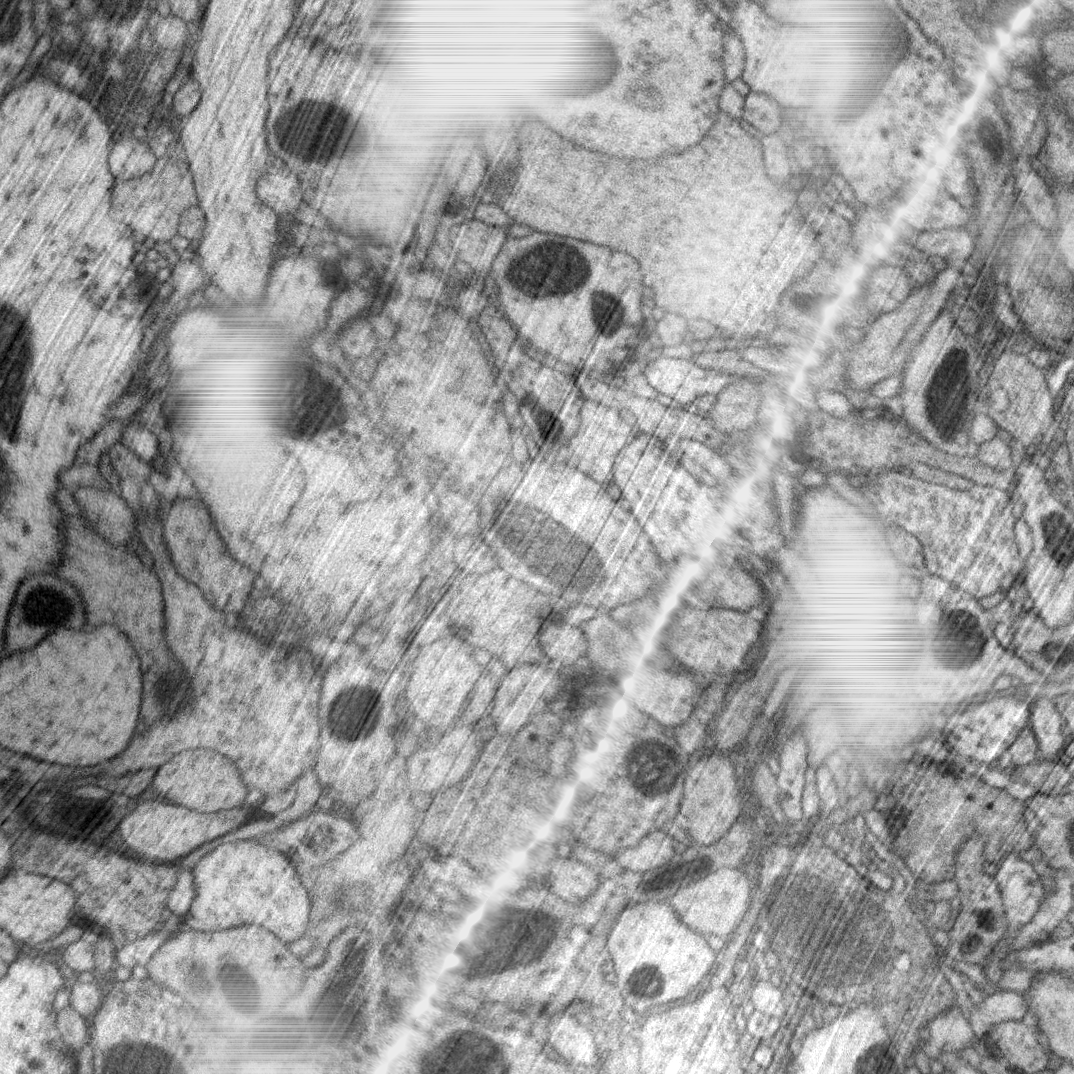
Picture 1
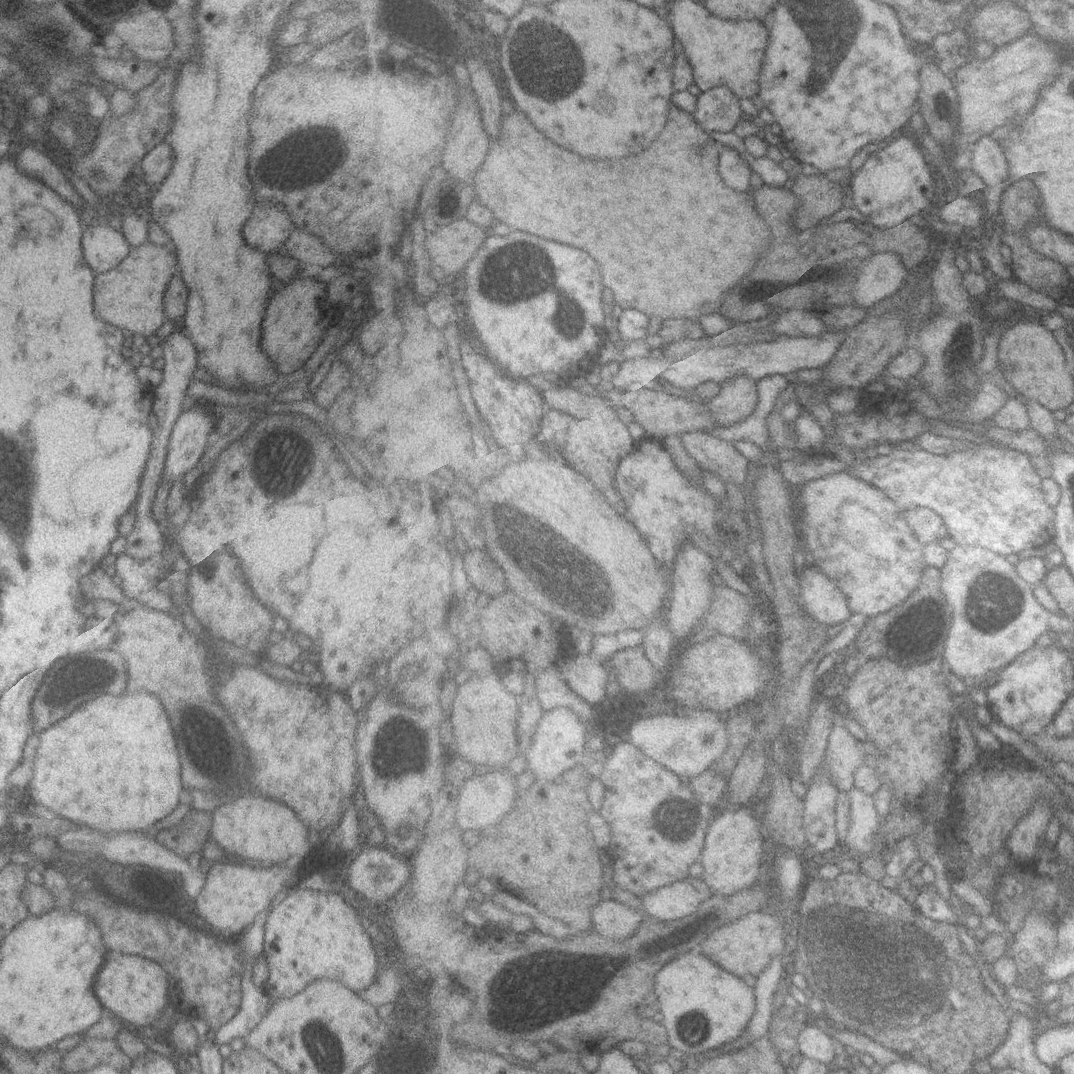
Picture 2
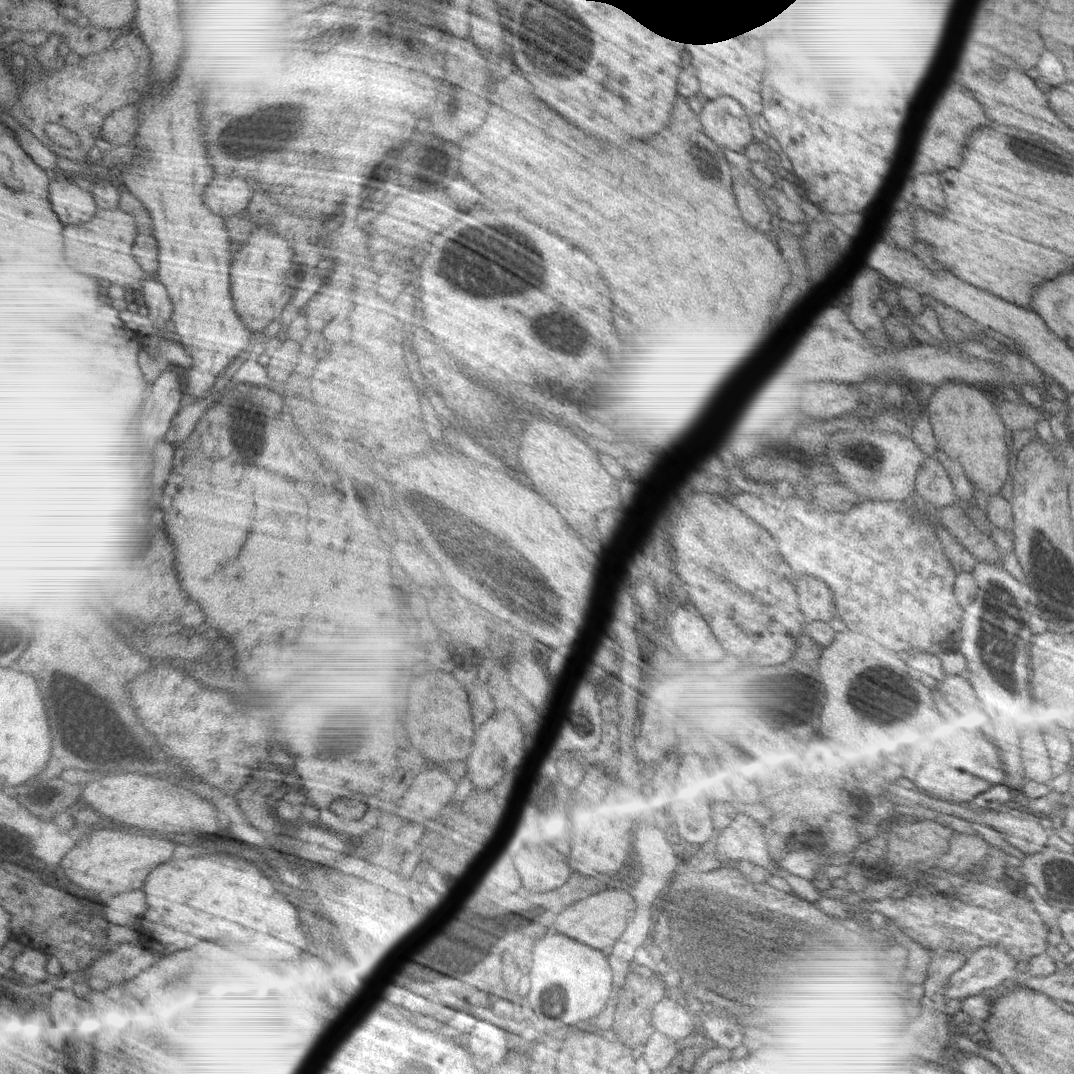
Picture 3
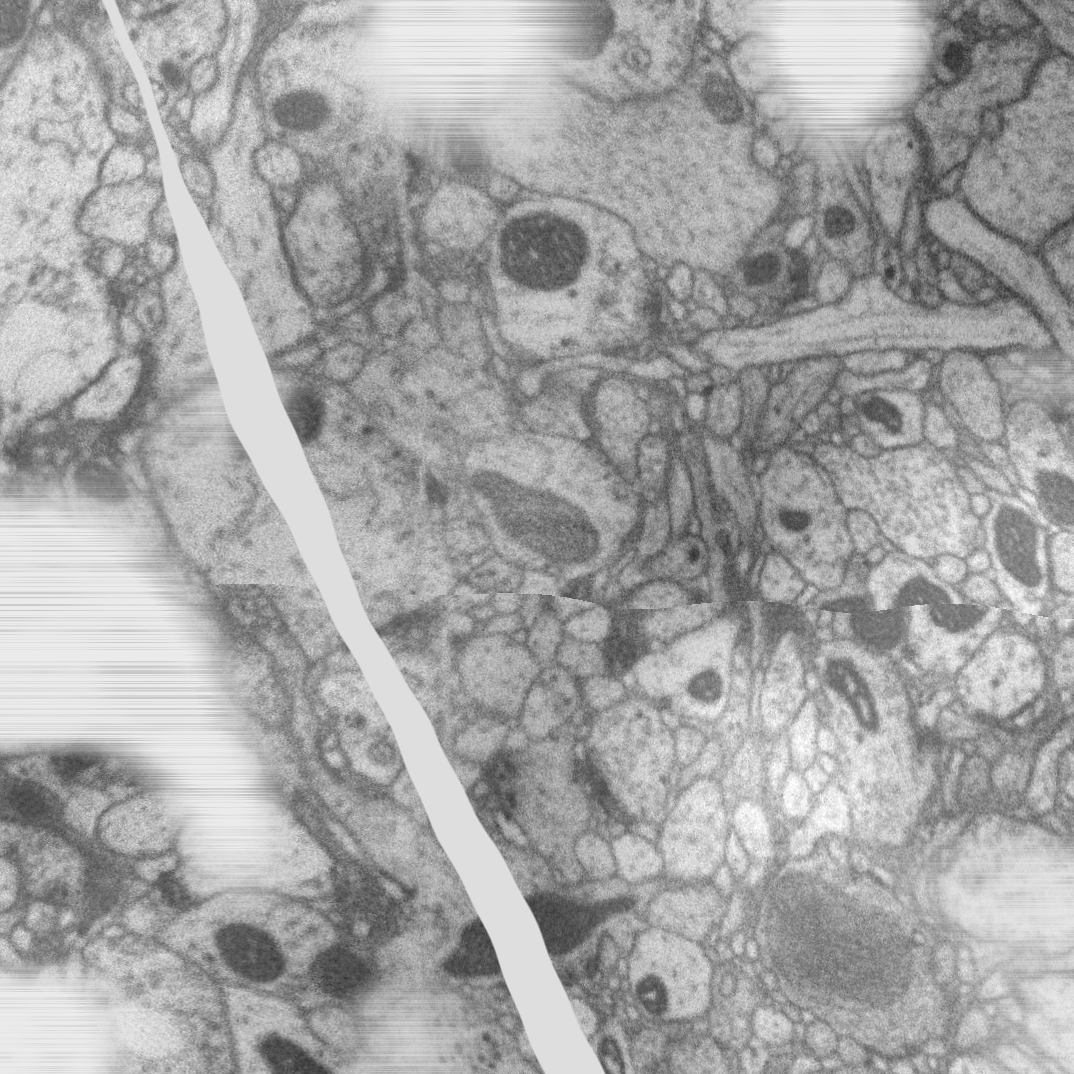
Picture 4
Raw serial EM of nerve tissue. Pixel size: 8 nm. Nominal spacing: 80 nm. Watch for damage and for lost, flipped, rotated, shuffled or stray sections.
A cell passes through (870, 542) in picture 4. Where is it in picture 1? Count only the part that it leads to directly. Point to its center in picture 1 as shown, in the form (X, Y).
(908, 549)

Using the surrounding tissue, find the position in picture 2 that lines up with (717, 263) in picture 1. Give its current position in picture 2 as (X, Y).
(678, 262)

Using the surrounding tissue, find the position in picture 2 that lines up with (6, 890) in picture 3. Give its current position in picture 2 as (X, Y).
(157, 945)

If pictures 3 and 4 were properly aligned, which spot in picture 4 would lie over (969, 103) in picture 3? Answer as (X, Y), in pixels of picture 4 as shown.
(1056, 38)

